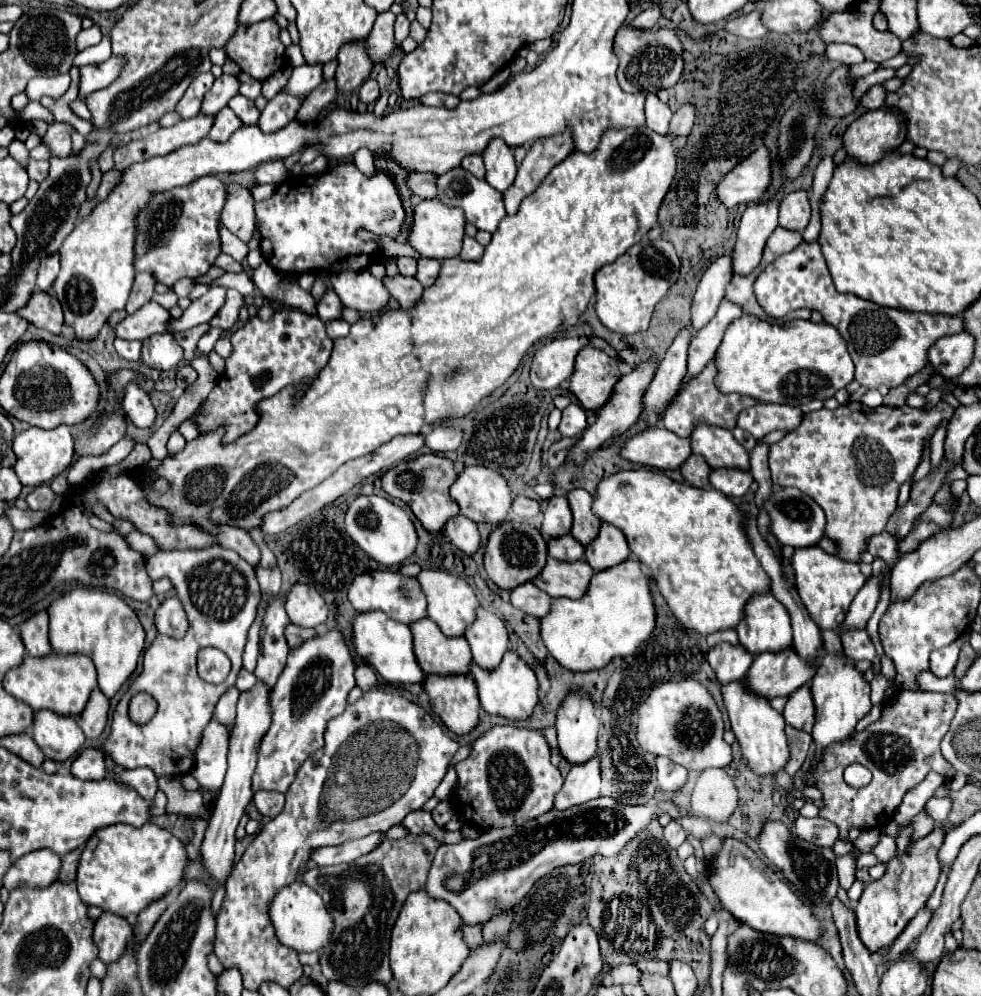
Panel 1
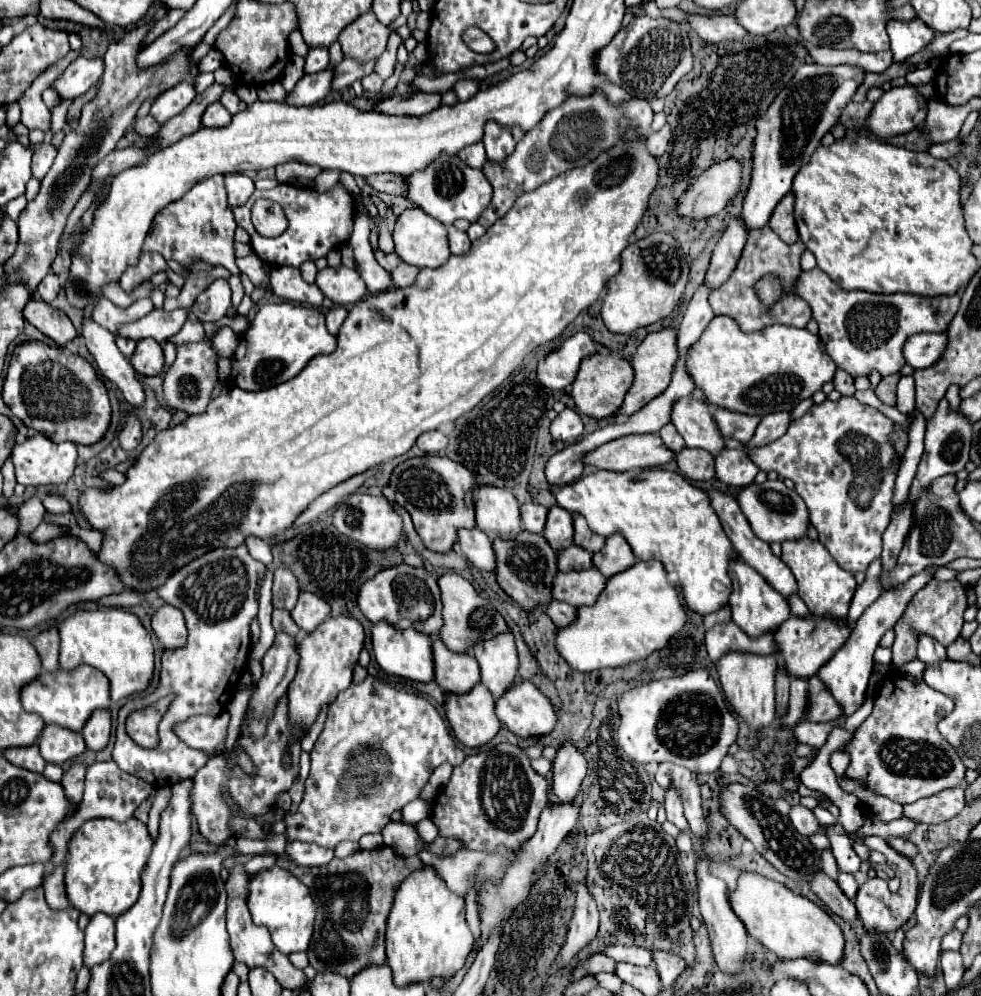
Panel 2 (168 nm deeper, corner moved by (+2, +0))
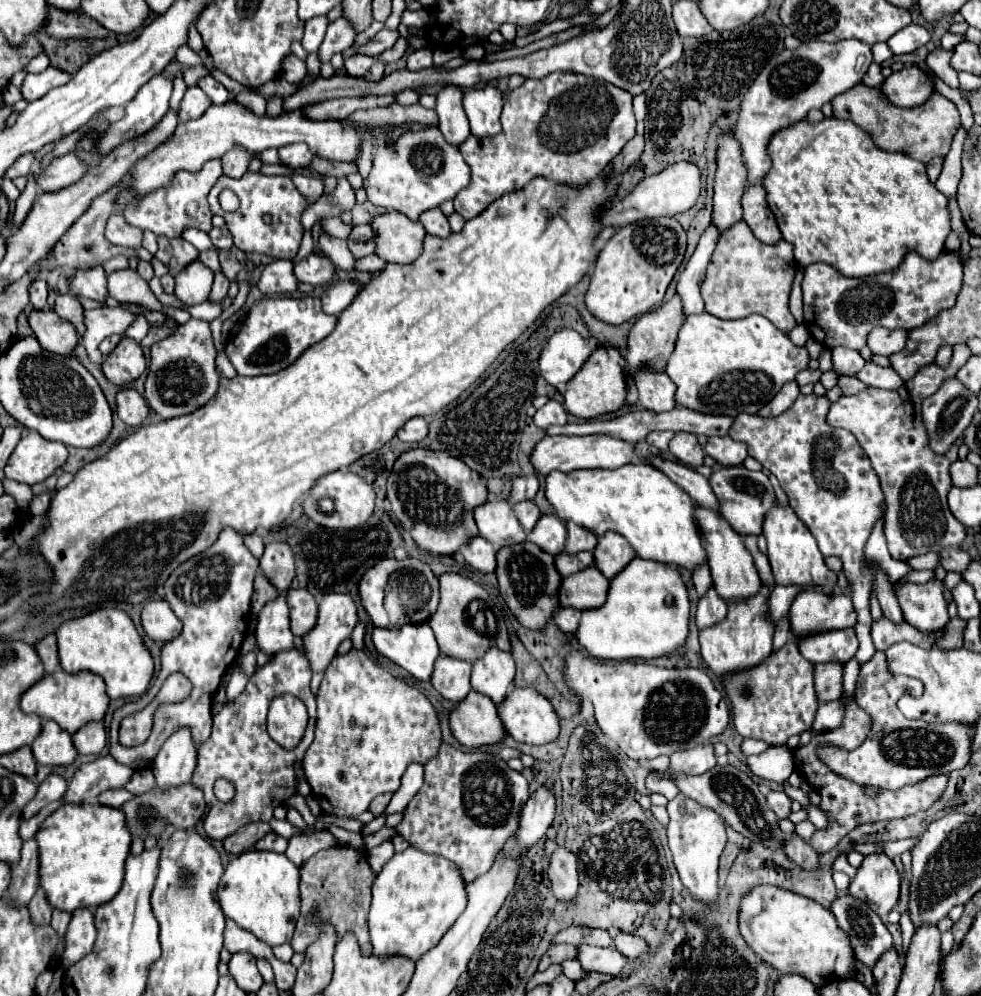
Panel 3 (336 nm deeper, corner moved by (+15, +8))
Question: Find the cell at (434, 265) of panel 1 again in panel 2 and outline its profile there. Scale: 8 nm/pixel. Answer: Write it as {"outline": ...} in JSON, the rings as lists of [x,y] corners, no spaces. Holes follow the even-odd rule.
{"outline":[[[400,263],[394,271],[390,271],[390,277],[394,279],[396,287],[408,287],[410,283],[414,283],[418,271],[420,271],[418,267],[410,267],[408,263]]]}

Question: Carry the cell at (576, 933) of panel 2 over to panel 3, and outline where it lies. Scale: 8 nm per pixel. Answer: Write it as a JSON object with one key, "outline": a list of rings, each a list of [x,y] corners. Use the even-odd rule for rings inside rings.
{"outline":[[[557,849],[551,857],[549,865],[549,879],[553,893],[563,903],[573,903],[579,891],[579,877],[577,877],[577,857],[569,849]]]}

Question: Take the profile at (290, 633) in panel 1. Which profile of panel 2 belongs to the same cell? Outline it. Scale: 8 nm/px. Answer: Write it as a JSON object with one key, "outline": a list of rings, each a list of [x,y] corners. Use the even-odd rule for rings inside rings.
{"outline":[[[274,609],[272,611],[272,627],[276,631],[286,631],[288,635],[298,635],[298,627],[294,623],[294,619],[290,617],[290,611],[286,609]]]}

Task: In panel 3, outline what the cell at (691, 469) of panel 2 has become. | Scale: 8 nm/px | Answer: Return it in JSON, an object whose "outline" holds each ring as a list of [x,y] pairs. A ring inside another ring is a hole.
{"outline":[[[677,433],[671,443],[669,443],[669,451],[677,457],[679,463],[695,469],[695,467],[701,467],[703,465],[703,449],[701,445],[697,443],[697,435],[691,435],[691,433]]]}

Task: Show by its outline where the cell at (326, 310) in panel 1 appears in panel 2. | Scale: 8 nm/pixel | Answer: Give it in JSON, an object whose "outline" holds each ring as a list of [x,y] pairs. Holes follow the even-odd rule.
{"outline":[[[274,267],[270,273],[272,293],[294,303],[304,303],[312,307],[322,307],[324,295],[316,285],[310,285],[302,279],[300,269],[296,267]]]}

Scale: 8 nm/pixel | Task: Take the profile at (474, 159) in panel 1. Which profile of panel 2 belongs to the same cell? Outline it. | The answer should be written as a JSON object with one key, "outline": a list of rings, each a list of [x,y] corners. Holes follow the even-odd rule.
{"outline":[[[476,141],[476,143],[460,149],[460,151],[458,151],[458,157],[460,157],[466,165],[482,169],[482,165],[486,163],[486,151],[484,151],[482,141]]]}

